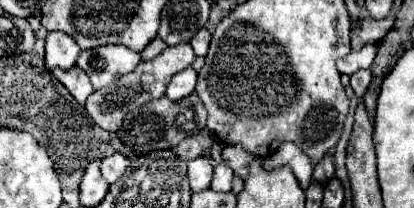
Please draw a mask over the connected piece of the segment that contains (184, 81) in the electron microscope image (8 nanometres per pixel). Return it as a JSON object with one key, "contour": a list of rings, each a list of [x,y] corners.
{"contour":[[[186,68],[182,72],[178,72],[170,84],[168,84],[168,90],[166,90],[166,96],[170,100],[182,100],[184,96],[192,94],[194,92],[194,86],[196,86],[196,72],[192,68]]]}

